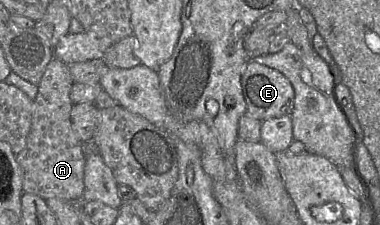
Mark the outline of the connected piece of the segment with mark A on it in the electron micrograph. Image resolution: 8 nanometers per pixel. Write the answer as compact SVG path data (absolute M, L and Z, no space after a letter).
M53 58L45 69L33 101L32 123L26 147L16 155L23 173L24 193L35 194L44 200L83 200L86 155L83 142L74 132L70 119L74 105L70 98L73 84L68 65Z

